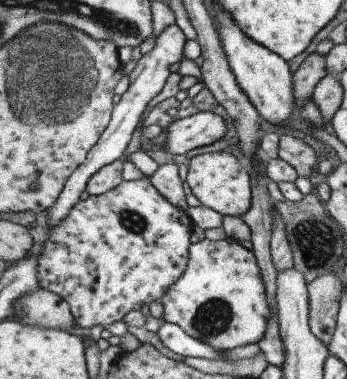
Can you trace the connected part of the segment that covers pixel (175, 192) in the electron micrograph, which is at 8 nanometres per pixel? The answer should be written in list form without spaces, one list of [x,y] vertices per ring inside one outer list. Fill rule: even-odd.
[[[174,163],[158,165],[158,169],[149,177],[150,185],[158,190],[158,193],[169,201],[172,205],[177,206],[179,210],[186,210],[186,201],[184,200],[184,189],[182,182],[177,173],[177,165]]]

